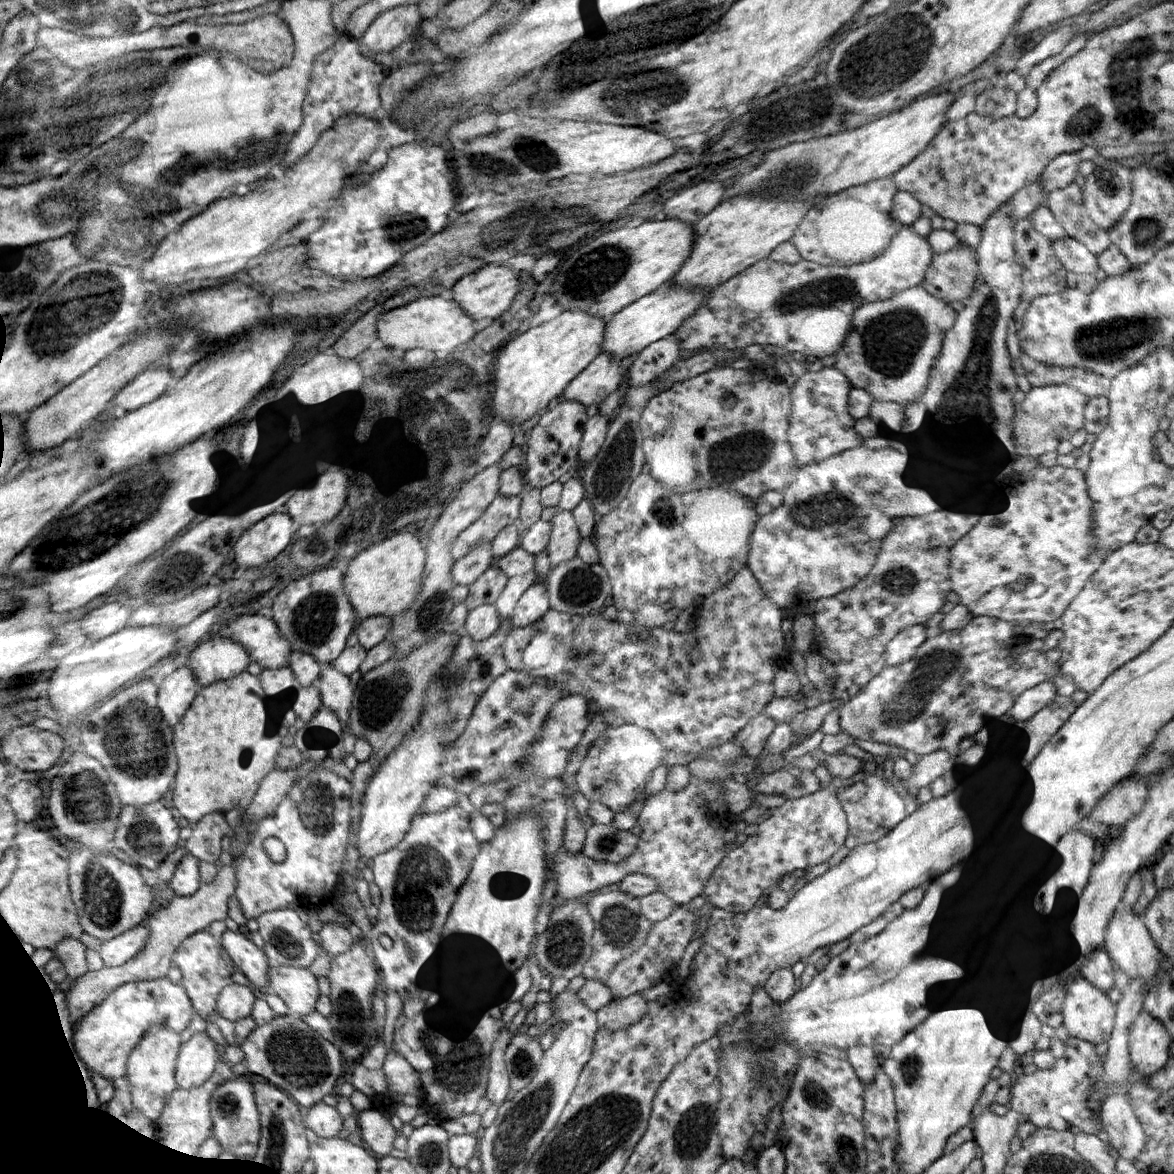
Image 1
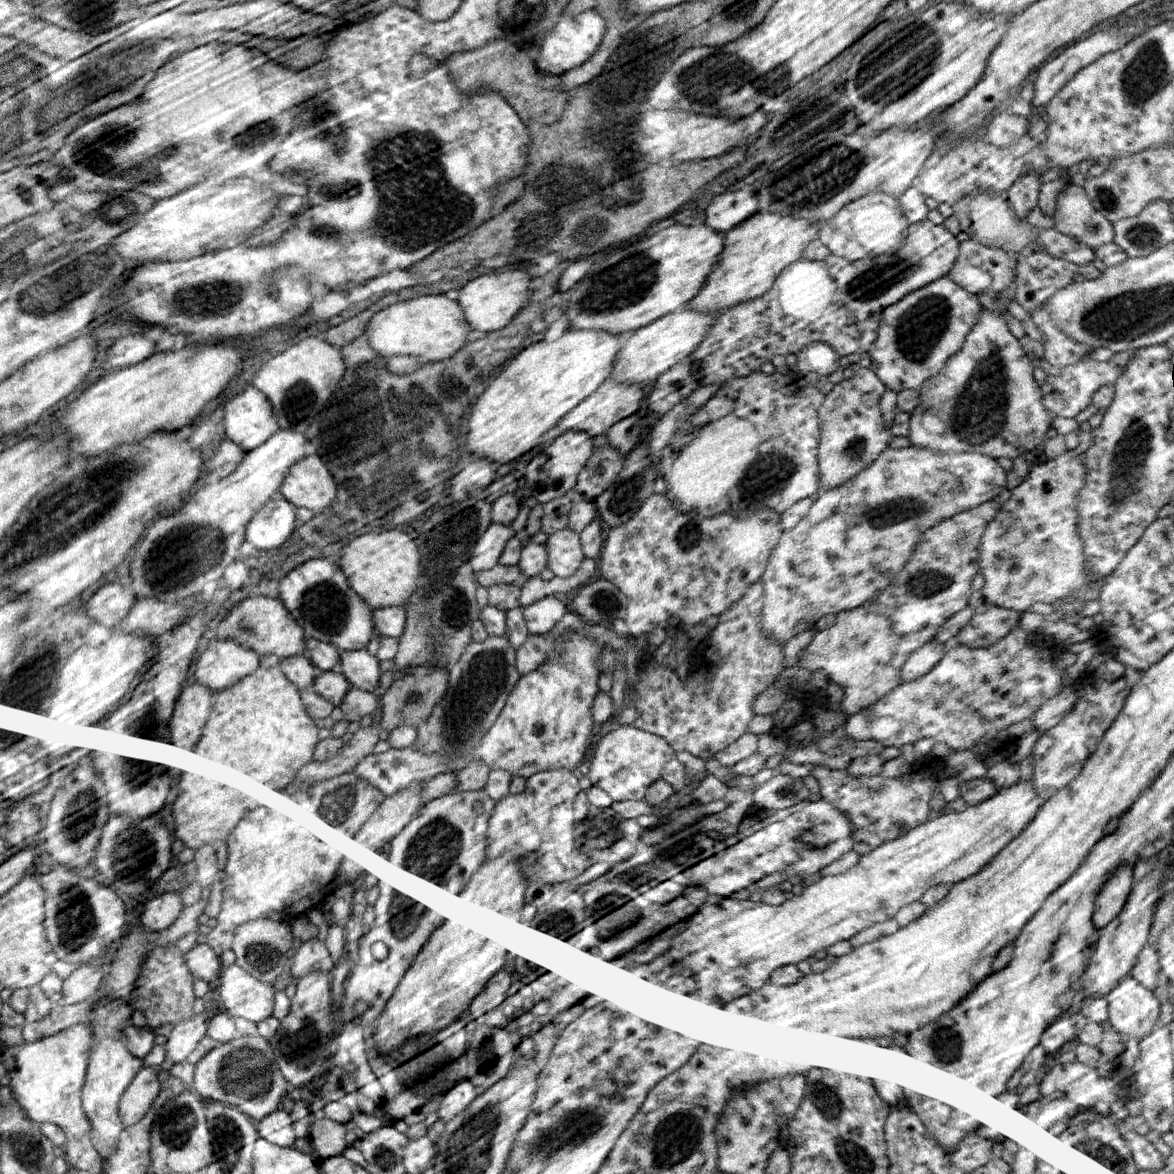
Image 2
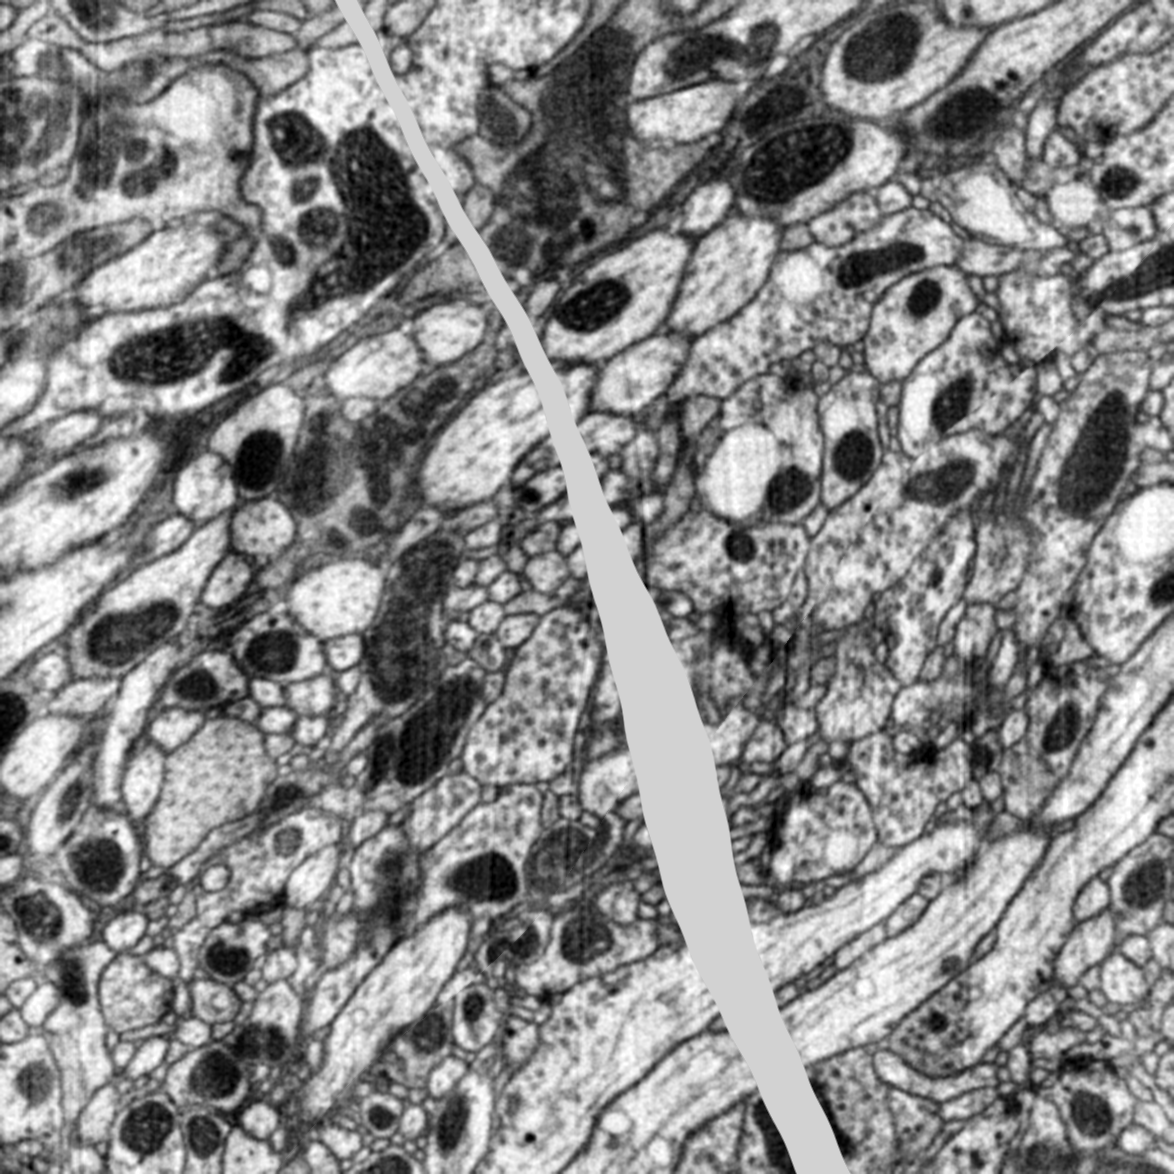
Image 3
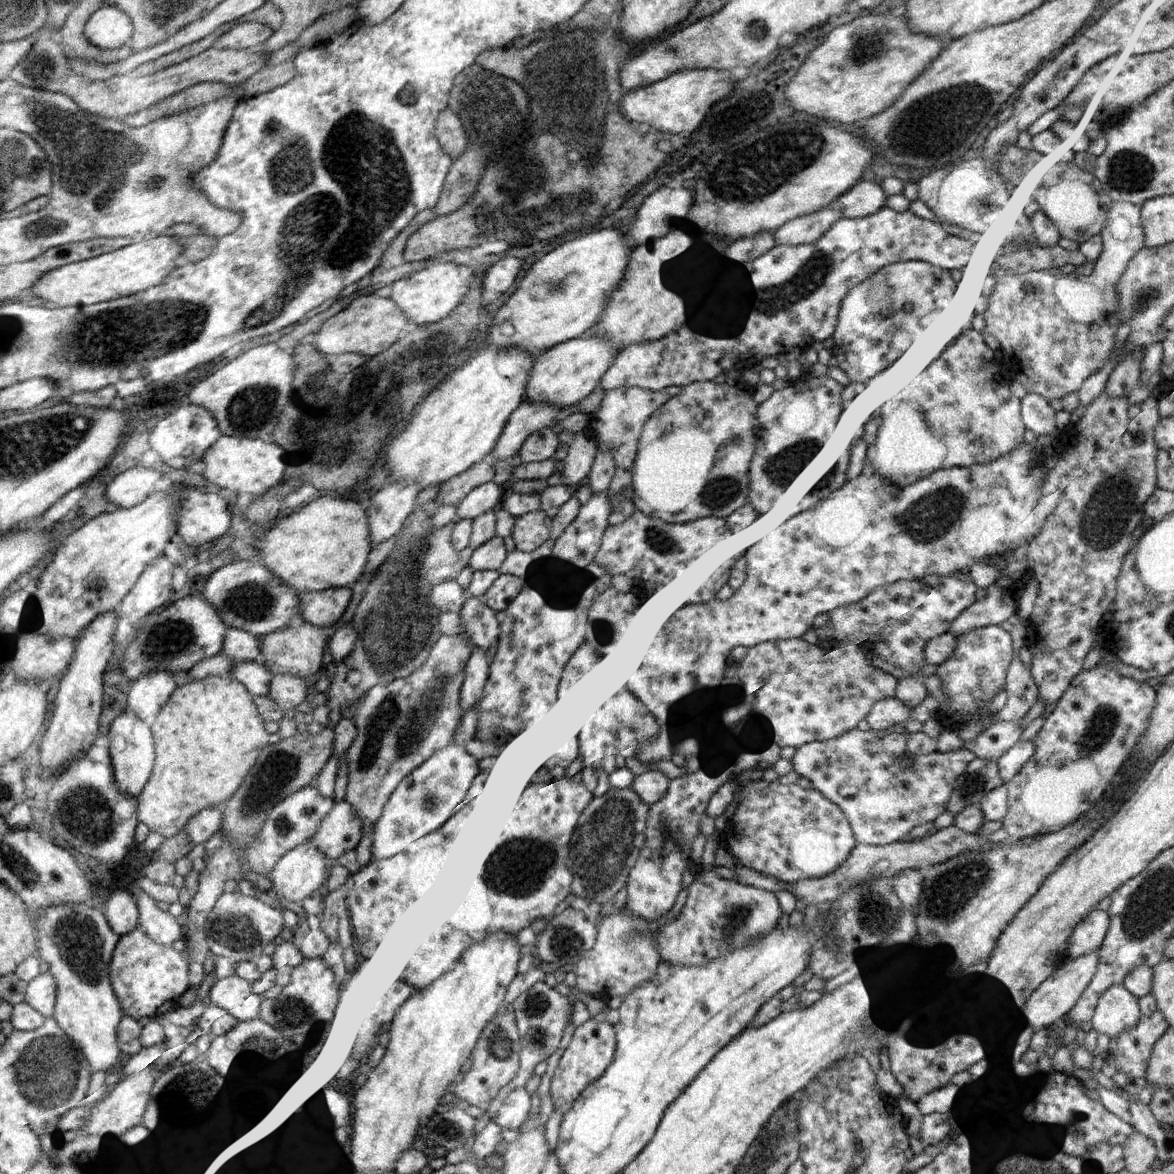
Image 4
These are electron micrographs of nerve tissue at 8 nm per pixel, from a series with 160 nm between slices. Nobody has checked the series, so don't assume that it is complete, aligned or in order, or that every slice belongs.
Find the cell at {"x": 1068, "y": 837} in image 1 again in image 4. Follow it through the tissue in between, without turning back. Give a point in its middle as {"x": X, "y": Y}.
{"x": 1089, "y": 934}

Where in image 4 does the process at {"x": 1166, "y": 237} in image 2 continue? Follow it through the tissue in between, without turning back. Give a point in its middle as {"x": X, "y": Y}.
{"x": 1061, "y": 328}

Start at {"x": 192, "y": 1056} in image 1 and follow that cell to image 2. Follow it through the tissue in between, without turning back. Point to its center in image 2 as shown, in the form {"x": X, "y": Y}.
{"x": 145, "y": 1088}

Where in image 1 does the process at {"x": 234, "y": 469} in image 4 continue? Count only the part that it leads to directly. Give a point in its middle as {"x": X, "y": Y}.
{"x": 323, "y": 499}

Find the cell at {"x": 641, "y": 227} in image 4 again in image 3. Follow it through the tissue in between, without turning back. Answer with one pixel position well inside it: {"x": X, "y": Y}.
{"x": 709, "y": 204}

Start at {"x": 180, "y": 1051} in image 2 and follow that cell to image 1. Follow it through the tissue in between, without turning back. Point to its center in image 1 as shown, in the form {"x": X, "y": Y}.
{"x": 237, "y": 1002}

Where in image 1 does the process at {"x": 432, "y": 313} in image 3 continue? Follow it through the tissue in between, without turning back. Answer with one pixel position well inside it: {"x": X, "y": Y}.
{"x": 484, "y": 294}

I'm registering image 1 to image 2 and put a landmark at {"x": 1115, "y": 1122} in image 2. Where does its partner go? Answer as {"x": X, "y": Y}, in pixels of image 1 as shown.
{"x": 1082, "y": 1136}

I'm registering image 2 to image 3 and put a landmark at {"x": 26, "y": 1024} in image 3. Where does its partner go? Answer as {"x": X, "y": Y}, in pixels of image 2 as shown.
{"x": 56, "y": 1013}

